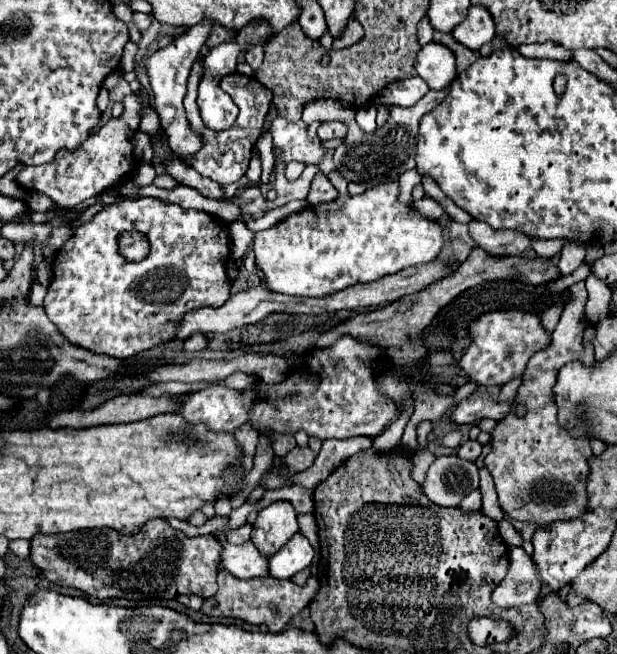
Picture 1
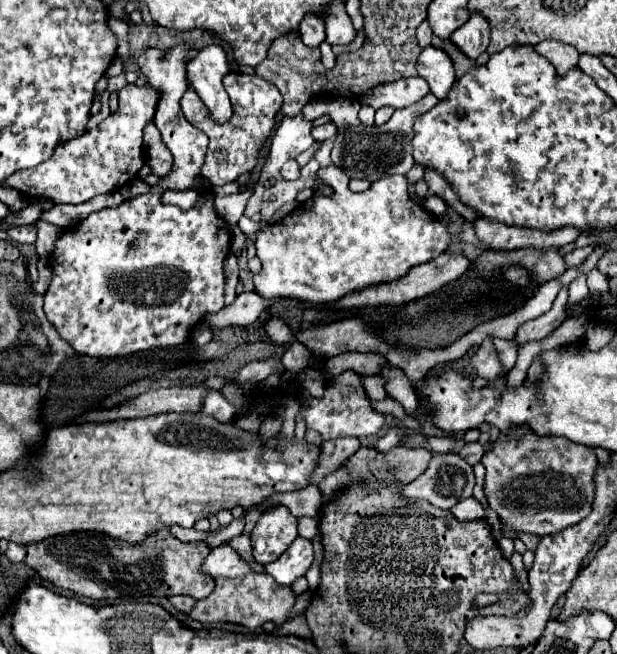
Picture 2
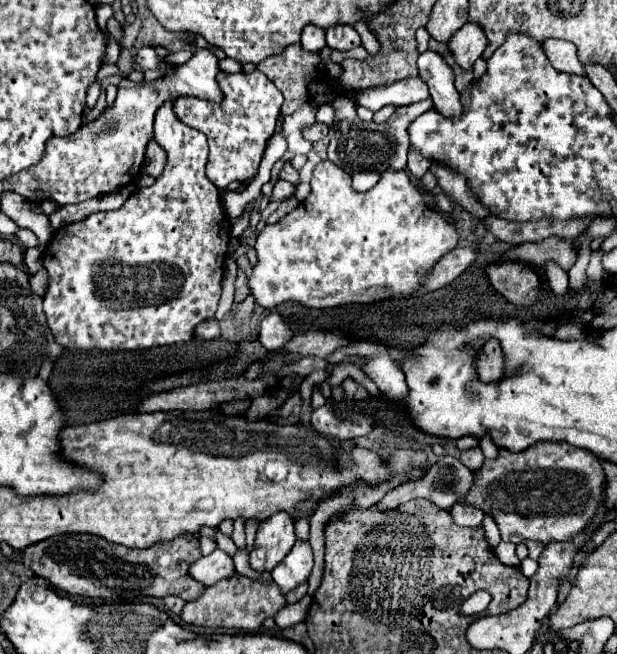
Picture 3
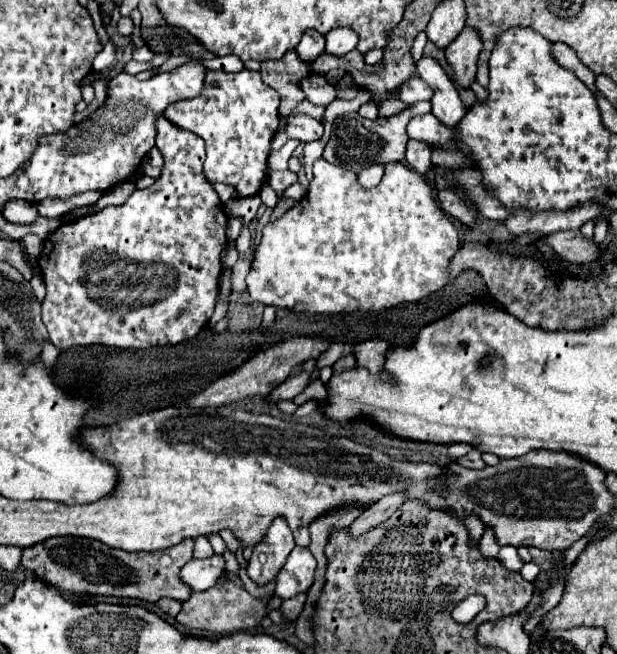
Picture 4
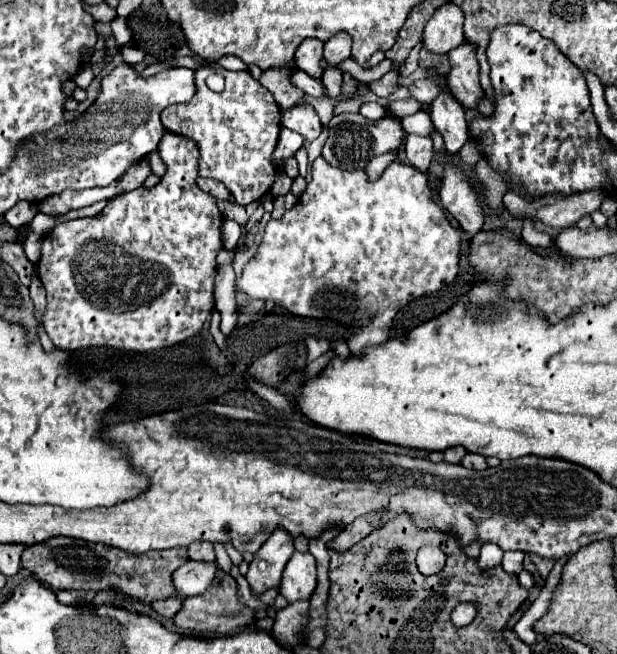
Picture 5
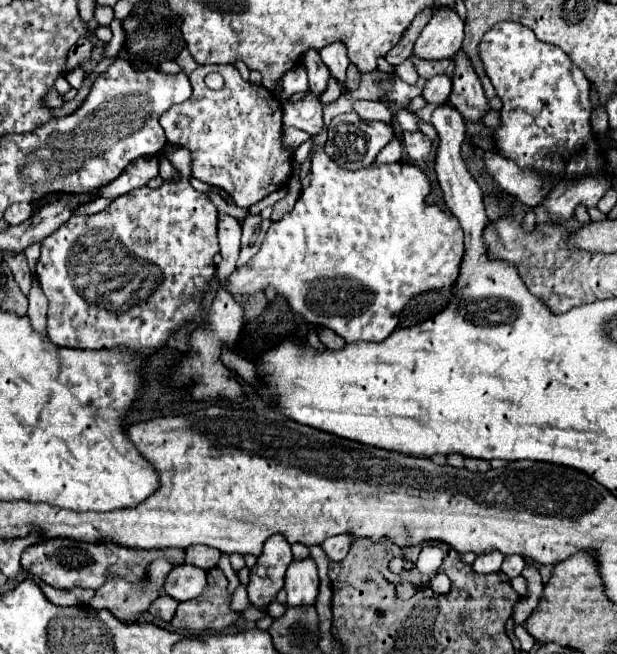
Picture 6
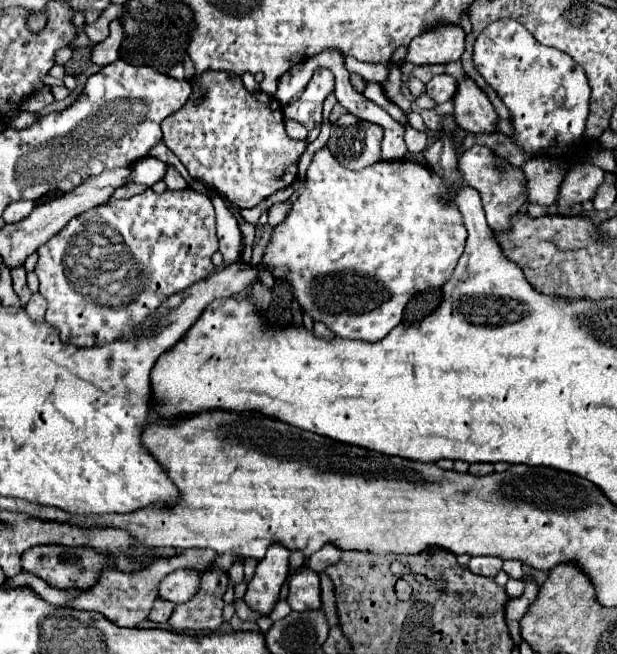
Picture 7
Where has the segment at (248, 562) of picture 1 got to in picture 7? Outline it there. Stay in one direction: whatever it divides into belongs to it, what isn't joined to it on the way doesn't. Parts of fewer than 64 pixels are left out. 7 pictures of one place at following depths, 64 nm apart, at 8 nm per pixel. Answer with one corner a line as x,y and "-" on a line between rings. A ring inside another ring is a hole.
174,570
170,572
162,582
160,582
160,598
166,598
174,604
182,604
192,600
200,588
202,576
192,576
192,572
184,570

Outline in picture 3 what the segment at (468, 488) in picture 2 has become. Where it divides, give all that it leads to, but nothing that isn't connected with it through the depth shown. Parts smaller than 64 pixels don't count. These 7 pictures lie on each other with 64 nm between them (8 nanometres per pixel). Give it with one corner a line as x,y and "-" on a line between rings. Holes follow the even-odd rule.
442,456
438,462
434,462
430,468
426,468
426,472
424,472
424,476
420,480
406,482
406,484
394,488
392,492
388,492
380,500
380,508
390,510
390,508
396,508
396,506
400,506
400,504
404,504
408,500
426,498
432,504
436,504
438,508
450,510
450,506
454,506
458,500
462,500
468,494
472,484
474,484
474,472
470,468
464,468
464,464
460,464
460,460
456,456

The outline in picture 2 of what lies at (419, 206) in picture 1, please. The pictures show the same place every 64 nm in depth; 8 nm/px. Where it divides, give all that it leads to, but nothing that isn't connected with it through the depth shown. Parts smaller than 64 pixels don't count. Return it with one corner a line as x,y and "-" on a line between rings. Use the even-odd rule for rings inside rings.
431,195
424,200
424,208
426,208
430,214
439,217
447,210
447,205
444,204
444,200
442,200
442,198
436,195

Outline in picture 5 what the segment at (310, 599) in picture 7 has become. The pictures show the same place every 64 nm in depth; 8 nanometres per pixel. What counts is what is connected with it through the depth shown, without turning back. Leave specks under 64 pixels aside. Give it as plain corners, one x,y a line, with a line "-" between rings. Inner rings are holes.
294,552
284,568
284,576
280,580
280,594
288,602
296,602
300,598
308,600
316,586
316,560
308,552

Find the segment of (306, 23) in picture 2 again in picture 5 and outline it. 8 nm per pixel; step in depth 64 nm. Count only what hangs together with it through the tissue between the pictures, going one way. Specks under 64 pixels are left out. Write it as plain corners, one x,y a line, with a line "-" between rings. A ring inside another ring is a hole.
304,40
304,44
300,44
300,48
296,50
296,66
304,72
308,72
310,76
320,78
322,76
322,68
320,68
320,58
322,58
322,40

